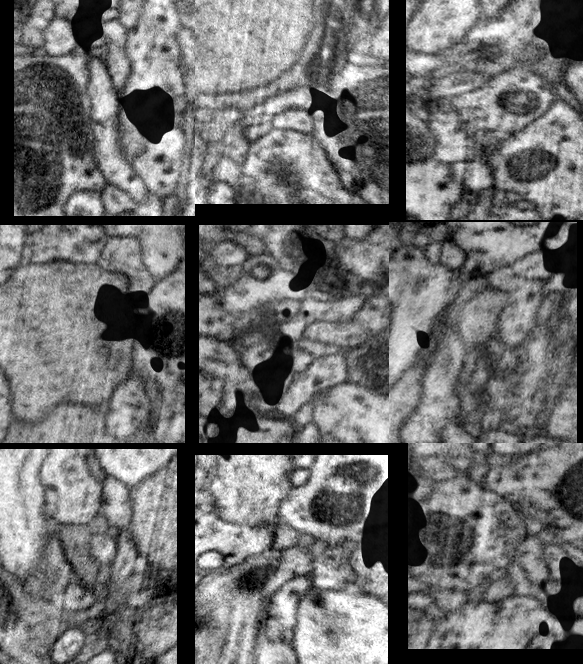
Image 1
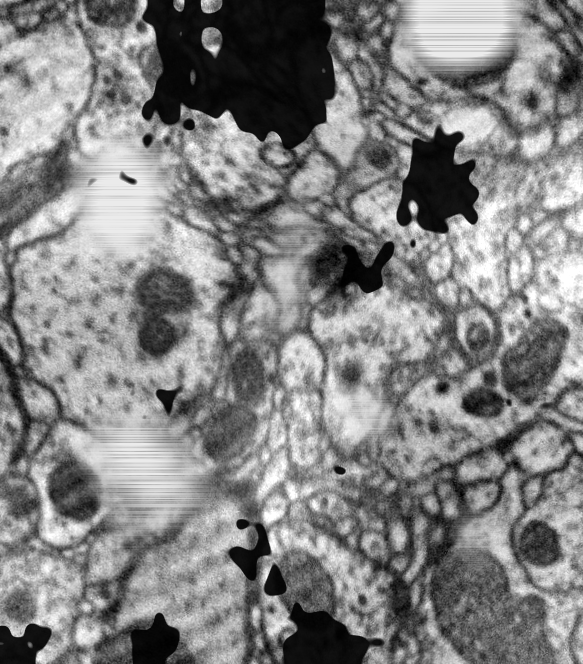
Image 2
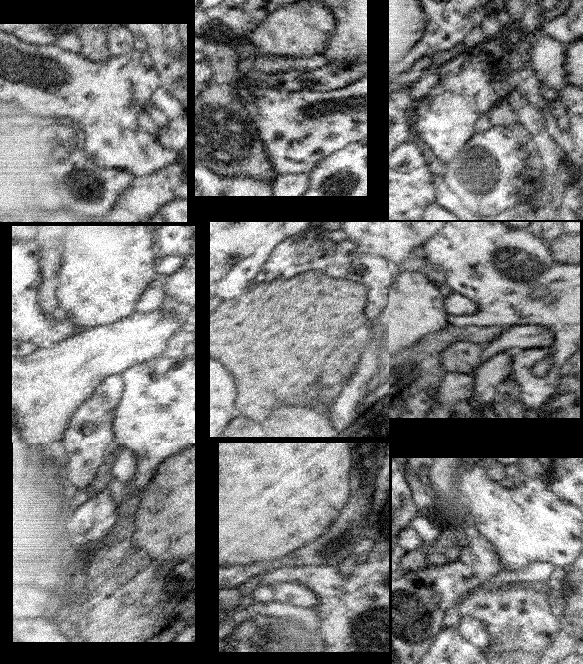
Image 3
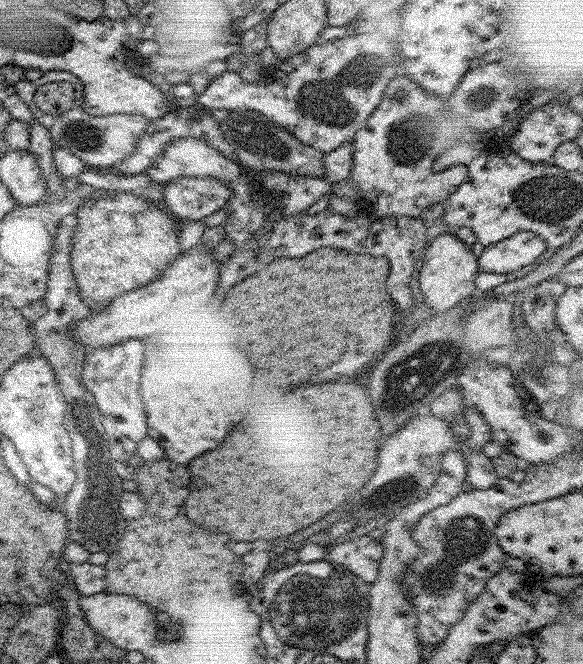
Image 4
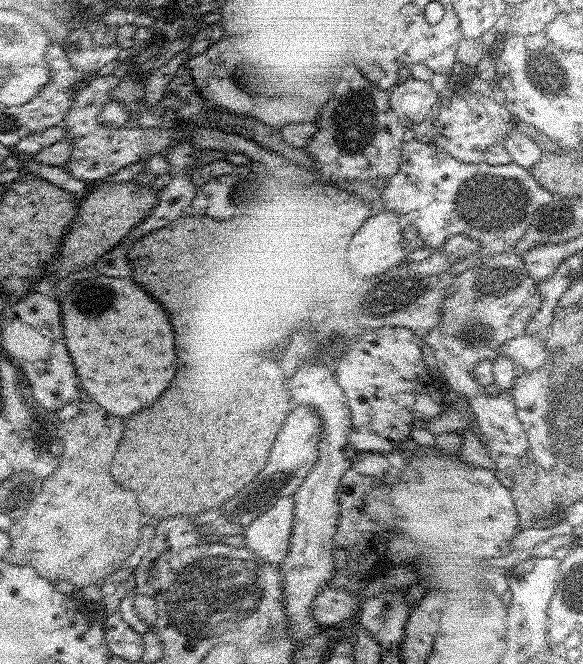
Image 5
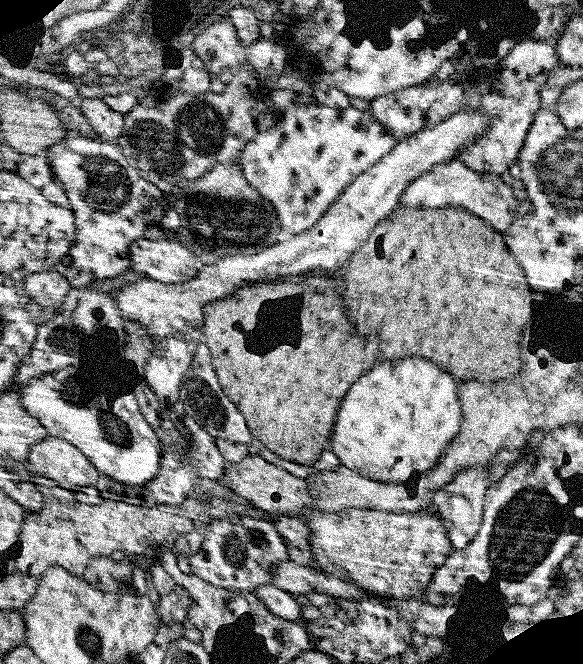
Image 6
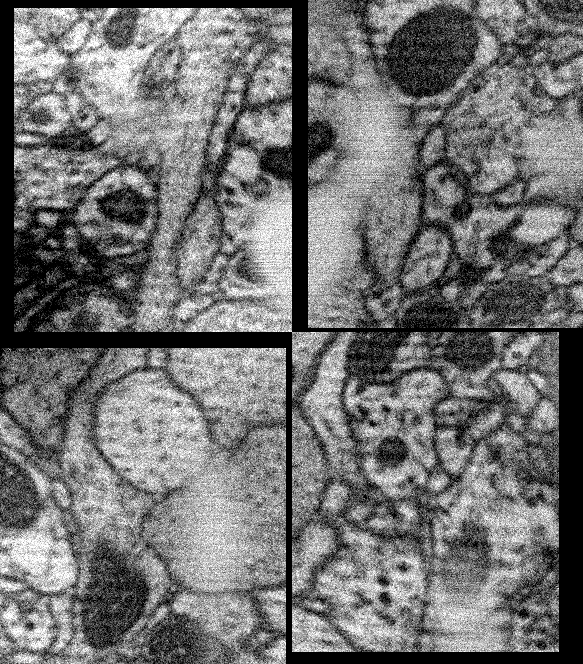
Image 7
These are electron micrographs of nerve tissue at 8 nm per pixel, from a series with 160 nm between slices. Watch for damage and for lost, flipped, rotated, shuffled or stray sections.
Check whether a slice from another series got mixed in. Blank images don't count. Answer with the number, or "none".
2

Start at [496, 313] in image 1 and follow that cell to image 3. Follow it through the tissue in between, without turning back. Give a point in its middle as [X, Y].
[463, 357]

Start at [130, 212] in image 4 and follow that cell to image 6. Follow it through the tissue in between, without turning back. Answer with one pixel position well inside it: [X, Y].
[384, 553]

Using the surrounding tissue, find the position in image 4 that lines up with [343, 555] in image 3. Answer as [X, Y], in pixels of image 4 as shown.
[374, 513]

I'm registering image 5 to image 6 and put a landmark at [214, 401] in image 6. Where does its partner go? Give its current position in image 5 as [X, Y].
[242, 199]

